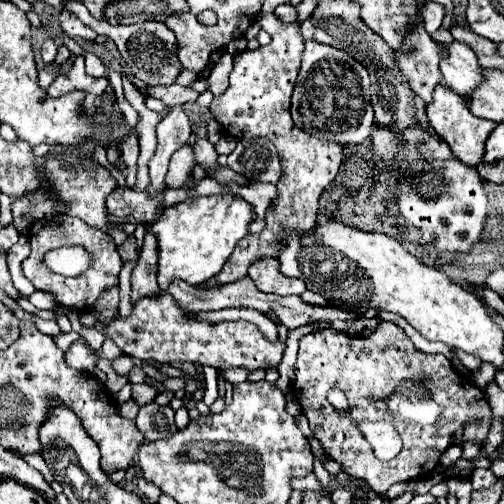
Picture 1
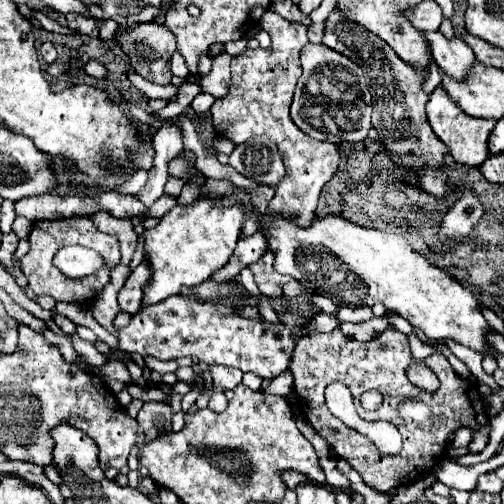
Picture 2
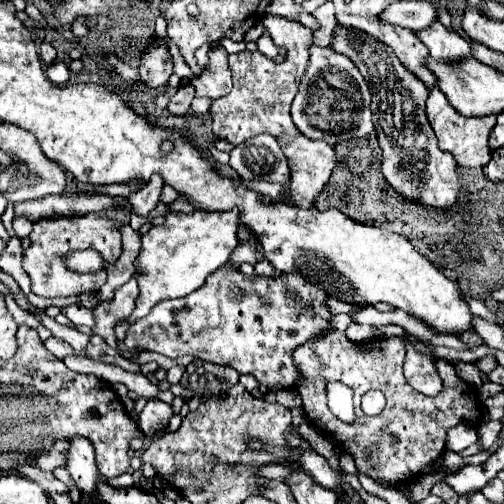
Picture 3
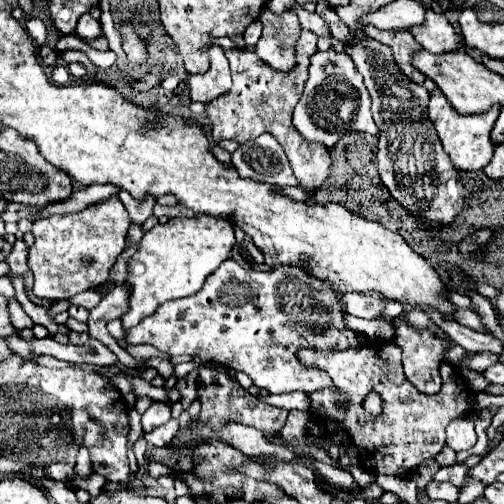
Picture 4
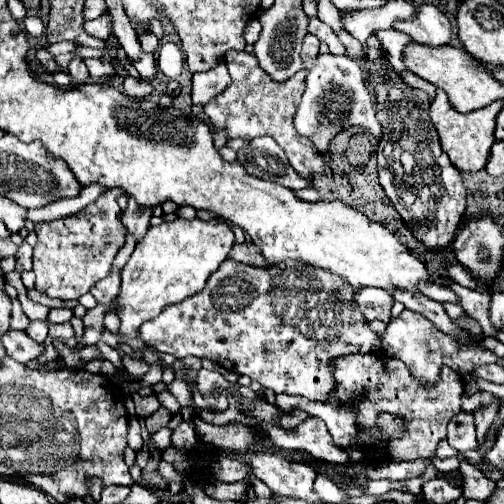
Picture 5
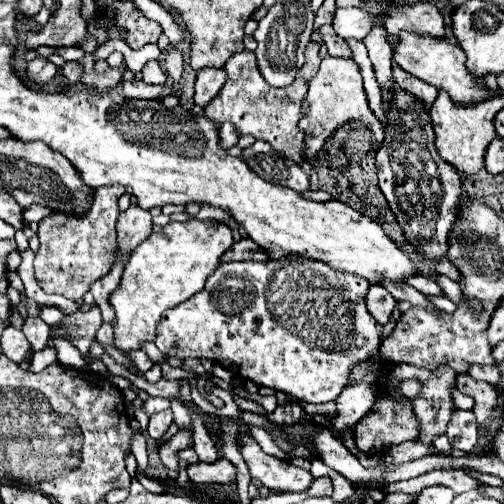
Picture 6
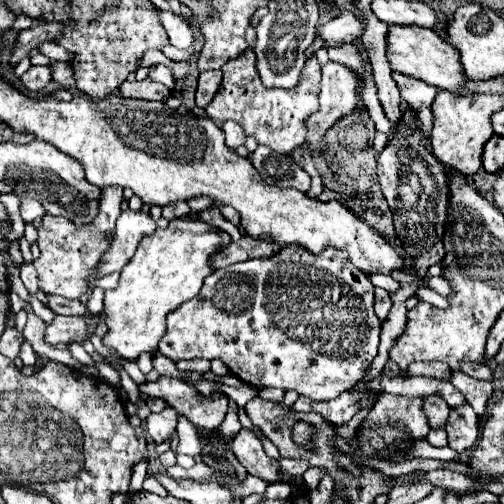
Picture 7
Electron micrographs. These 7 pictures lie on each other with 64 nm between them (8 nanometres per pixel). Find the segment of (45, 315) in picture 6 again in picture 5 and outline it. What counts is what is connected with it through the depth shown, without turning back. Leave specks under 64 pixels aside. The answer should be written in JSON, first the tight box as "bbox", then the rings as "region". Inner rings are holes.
{"bbox":[48,308,74,324],"region":[[[58,308],[58,310],[48,312],[48,322],[50,324],[60,324],[60,322],[68,322],[72,316],[74,316],[74,312],[70,308]]]}

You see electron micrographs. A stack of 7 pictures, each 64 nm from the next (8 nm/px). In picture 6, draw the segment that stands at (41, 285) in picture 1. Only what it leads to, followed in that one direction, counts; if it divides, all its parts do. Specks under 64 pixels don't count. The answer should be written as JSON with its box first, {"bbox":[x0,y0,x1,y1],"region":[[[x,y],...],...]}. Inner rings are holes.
{"bbox":[34,186,124,300],"region":[[[102,186],[96,190],[96,198],[92,208],[88,210],[88,214],[76,218],[76,216],[64,216],[64,214],[52,214],[42,218],[38,224],[38,238],[40,238],[40,250],[36,254],[34,260],[34,268],[36,268],[36,278],[38,284],[44,292],[48,294],[60,294],[66,296],[70,300],[82,300],[82,296],[90,290],[90,284],[96,282],[98,278],[102,278],[104,274],[108,274],[108,270],[112,268],[112,264],[108,264],[108,260],[112,260],[112,252],[116,252],[116,220],[118,220],[118,198],[124,194],[122,186]]]}

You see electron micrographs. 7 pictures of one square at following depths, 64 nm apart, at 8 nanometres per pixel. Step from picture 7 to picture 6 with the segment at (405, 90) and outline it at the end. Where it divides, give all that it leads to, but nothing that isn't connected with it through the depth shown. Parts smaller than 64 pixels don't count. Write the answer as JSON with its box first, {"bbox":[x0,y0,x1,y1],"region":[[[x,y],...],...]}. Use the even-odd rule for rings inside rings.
{"bbox":[394,64,438,108],"region":[[[394,64],[394,80],[396,84],[406,90],[408,94],[412,94],[416,100],[420,100],[422,104],[426,104],[426,108],[432,106],[432,102],[436,100],[436,94],[438,94],[438,88],[432,88],[430,84],[414,78],[414,76],[408,76],[402,68],[396,68]]]}

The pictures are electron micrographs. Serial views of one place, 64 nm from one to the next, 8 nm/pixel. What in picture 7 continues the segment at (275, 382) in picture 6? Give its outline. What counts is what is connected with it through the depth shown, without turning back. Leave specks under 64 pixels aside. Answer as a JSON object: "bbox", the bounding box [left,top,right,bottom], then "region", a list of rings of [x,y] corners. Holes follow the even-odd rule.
{"bbox":[158,244,382,400],"region":[[[288,244],[280,252],[268,256],[268,258],[254,258],[254,260],[246,260],[240,264],[232,264],[228,268],[214,270],[208,276],[208,280],[204,280],[204,288],[200,290],[200,296],[194,296],[192,300],[188,300],[188,304],[184,304],[176,312],[168,314],[168,332],[166,332],[164,340],[160,340],[158,350],[174,362],[194,360],[194,358],[222,360],[236,378],[240,378],[242,382],[246,382],[258,390],[270,386],[270,388],[282,388],[282,390],[296,390],[300,396],[308,396],[312,400],[334,400],[344,390],[350,390],[354,384],[358,384],[360,380],[366,378],[370,364],[378,354],[380,328],[382,328],[382,320],[374,312],[374,286],[368,280],[368,276],[364,272],[360,272],[348,260],[348,252],[342,252],[336,248],[326,248],[322,254],[312,254],[298,244]]]}

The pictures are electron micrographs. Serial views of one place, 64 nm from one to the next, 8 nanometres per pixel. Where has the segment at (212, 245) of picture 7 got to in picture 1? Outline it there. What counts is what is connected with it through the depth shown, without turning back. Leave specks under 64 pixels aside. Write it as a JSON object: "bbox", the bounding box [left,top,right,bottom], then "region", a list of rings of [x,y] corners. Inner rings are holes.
{"bbox":[148,194,252,294],"region":[[[232,194],[200,196],[166,208],[162,216],[148,228],[158,240],[160,294],[164,294],[174,280],[204,284],[208,278],[216,276],[230,258],[238,240],[248,234],[248,224],[252,218],[252,206],[244,198],[236,198]]]}

